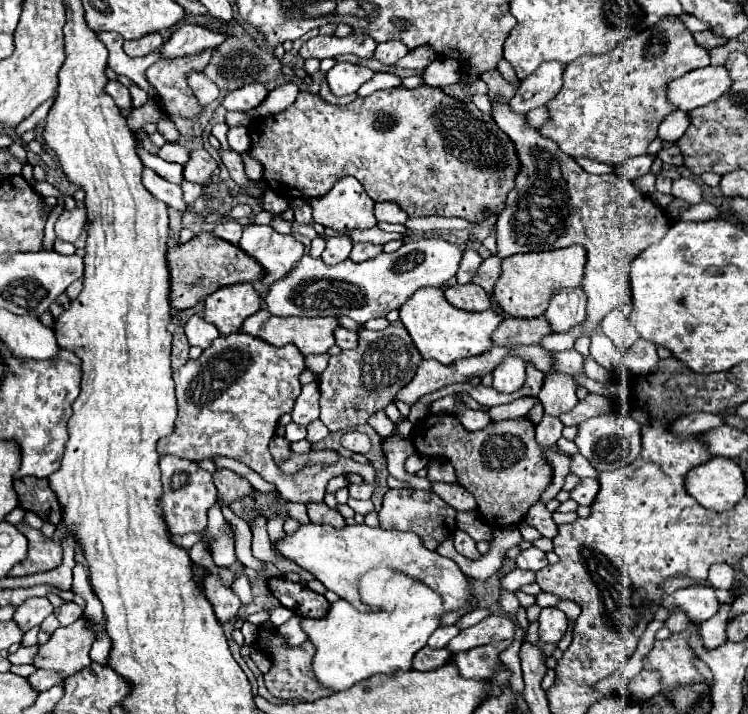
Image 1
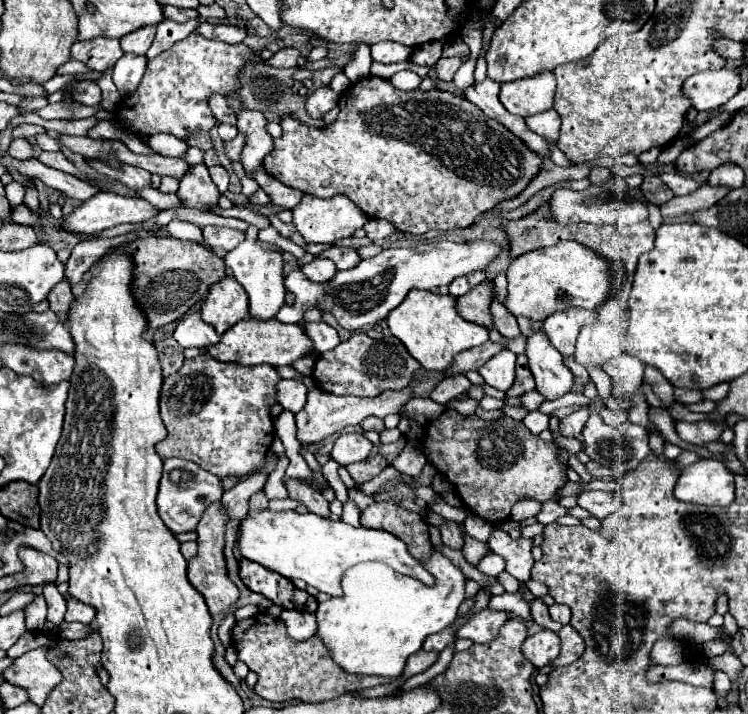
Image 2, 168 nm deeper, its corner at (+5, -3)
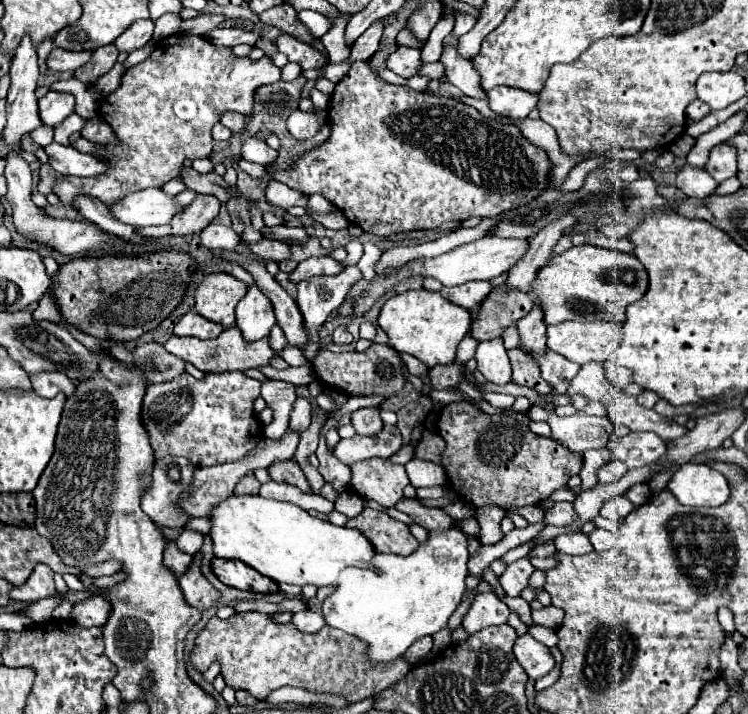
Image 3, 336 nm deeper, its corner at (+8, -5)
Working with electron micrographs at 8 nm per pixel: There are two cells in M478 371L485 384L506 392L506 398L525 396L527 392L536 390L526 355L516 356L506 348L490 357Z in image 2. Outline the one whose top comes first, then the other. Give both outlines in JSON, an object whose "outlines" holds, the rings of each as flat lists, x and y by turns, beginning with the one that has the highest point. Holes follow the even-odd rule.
{"outlines":[[[506,348,500,350,490,357,478,371,483,376,485,384,506,392,515,382,516,354]],[[524,354,517,355,515,382,506,391,506,398,525,396,527,392,534,390,536,390,536,382,533,373,529,370,527,357]]]}

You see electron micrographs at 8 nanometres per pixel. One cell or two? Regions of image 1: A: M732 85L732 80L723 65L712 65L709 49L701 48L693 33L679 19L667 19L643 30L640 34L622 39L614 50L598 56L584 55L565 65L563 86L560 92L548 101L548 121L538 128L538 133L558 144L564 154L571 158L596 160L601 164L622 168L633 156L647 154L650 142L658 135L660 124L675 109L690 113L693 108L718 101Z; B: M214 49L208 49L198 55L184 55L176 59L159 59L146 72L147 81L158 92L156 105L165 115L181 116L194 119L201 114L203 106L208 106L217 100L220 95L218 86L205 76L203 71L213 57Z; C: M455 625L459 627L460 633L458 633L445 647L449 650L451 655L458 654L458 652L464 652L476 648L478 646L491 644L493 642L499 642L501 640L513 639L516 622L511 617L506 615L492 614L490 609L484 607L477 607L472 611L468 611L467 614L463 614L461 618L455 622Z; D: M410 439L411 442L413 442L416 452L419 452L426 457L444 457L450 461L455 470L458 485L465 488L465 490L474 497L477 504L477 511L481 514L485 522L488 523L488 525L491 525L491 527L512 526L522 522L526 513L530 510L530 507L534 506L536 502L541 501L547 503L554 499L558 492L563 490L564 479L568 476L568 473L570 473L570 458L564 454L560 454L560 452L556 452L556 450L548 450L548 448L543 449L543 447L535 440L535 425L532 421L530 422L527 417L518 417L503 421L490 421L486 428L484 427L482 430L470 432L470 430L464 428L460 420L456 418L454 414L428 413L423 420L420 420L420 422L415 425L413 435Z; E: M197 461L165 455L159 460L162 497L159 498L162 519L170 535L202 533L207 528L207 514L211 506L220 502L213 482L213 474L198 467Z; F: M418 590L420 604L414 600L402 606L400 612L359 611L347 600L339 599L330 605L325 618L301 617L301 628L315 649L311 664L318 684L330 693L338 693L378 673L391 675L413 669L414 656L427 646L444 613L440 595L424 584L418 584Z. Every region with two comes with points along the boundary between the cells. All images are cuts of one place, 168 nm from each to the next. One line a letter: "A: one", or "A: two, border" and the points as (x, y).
A: two, border (710, 64), (691, 69), (681, 76), (672, 78), (666, 84), (666, 99), (675, 108)
B: two, border (202, 73), (193, 70), (185, 76), (189, 89), (202, 106)
C: two, border (491, 613), (473, 625), (461, 630)
D: two, border (543, 449), (542, 455), (551, 469), (551, 480), (541, 493), (540, 500)
E: one
F: one

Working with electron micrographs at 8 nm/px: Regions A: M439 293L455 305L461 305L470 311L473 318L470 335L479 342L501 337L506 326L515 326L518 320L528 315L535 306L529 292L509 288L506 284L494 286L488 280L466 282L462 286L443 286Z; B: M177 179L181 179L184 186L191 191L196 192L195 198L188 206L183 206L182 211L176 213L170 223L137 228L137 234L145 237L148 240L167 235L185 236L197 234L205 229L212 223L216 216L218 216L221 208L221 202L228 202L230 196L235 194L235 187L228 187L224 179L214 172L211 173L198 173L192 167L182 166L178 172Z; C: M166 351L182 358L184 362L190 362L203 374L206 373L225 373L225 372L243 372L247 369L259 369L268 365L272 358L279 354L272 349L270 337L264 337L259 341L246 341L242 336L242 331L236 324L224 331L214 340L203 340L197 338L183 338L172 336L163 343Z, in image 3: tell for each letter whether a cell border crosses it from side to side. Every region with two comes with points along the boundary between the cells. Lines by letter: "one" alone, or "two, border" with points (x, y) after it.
A: two, border (493, 285), (474, 311), (474, 318)
B: two, border (197, 194), (199, 192), (211, 193), (221, 201)
C: one

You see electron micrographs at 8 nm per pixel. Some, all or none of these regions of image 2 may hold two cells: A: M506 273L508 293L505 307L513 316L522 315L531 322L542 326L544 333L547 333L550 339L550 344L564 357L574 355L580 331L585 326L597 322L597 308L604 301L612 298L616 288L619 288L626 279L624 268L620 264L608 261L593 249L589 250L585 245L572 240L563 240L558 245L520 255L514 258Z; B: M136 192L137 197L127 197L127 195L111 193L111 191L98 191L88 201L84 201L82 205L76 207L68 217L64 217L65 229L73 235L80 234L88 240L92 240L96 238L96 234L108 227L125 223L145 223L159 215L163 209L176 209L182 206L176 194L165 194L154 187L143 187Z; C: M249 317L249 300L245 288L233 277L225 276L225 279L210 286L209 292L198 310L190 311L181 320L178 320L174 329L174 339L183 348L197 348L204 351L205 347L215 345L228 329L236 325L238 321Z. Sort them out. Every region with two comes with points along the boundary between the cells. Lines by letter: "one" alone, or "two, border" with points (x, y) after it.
A: two, border (595, 312), (577, 307), (566, 308), (553, 312), (538, 324)
B: two, border (137, 196), (141, 196), (162, 209)
C: two, border (198, 309), (201, 317), (220, 336)

